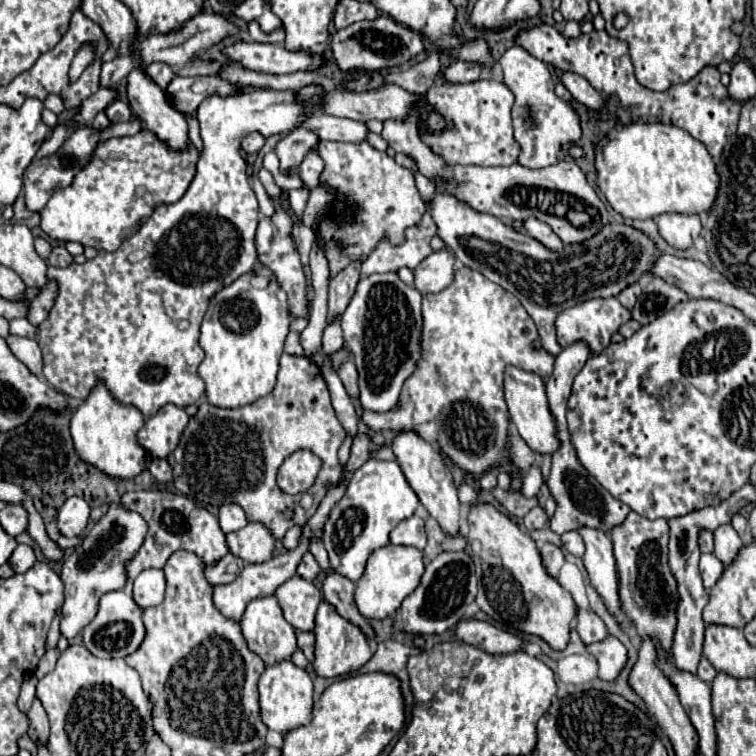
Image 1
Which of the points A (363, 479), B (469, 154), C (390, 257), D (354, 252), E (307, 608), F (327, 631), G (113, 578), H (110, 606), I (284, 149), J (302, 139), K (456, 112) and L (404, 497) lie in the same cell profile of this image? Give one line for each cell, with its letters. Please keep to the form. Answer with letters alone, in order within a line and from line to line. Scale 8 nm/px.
A L
B K
C
D
E
F
G
H
I J

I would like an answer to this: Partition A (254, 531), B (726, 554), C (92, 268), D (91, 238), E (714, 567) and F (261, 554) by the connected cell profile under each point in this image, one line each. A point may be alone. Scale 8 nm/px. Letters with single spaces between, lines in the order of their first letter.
A F
B
C
D
E

